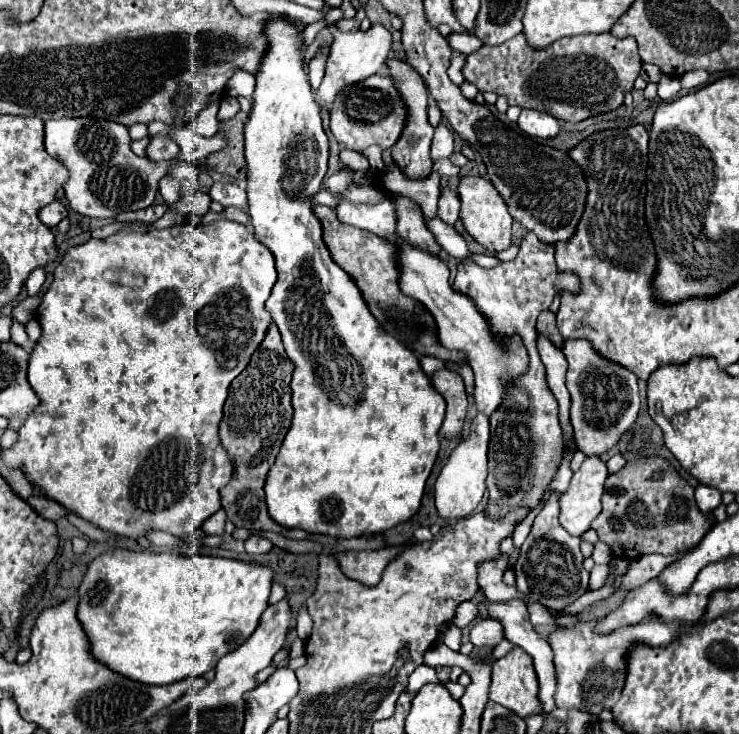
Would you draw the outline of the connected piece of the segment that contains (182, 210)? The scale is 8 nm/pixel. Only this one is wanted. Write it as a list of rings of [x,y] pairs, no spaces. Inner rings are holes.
[[[194,191],[194,193],[188,193],[184,195],[178,203],[172,205],[172,211],[180,213],[180,215],[204,215],[210,207],[210,197],[202,191]]]

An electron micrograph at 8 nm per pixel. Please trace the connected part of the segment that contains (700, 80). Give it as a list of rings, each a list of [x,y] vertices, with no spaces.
[[[700,69],[700,71],[688,71],[688,73],[684,73],[680,81],[682,81],[682,89],[684,91],[694,91],[694,89],[706,85],[708,79],[710,79],[710,73]]]

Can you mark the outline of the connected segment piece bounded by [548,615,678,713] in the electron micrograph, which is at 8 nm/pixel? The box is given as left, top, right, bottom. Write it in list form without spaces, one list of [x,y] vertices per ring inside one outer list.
[[[656,615],[648,617],[648,621],[642,621],[638,625],[630,625],[630,627],[618,629],[614,633],[608,633],[608,637],[592,633],[592,621],[578,623],[576,627],[556,629],[548,639],[548,643],[552,645],[552,651],[554,651],[554,665],[556,665],[556,673],[558,673],[556,705],[564,707],[564,709],[584,709],[586,713],[588,713],[588,709],[592,709],[592,713],[600,713],[600,709],[604,709],[604,705],[614,705],[620,699],[620,689],[624,685],[624,655],[622,653],[624,653],[626,645],[632,645],[636,641],[648,643],[648,645],[668,645],[668,641],[672,641],[672,637],[676,637],[676,629],[678,629],[678,625],[666,625]]]

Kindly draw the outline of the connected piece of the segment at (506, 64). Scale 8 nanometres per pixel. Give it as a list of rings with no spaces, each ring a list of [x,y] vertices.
[[[520,33],[498,47],[484,45],[476,53],[468,55],[462,67],[462,75],[468,83],[476,85],[480,93],[492,91],[496,95],[504,95],[508,99],[508,105],[546,111],[554,115],[558,121],[578,123],[588,117],[618,109],[624,103],[624,95],[632,91],[632,85],[640,73],[640,67],[642,67],[642,61],[640,61],[634,37],[616,39],[610,33],[598,33],[598,35],[588,33],[588,35],[562,37],[556,43],[548,45],[546,49],[534,49],[528,45],[524,33]]]

